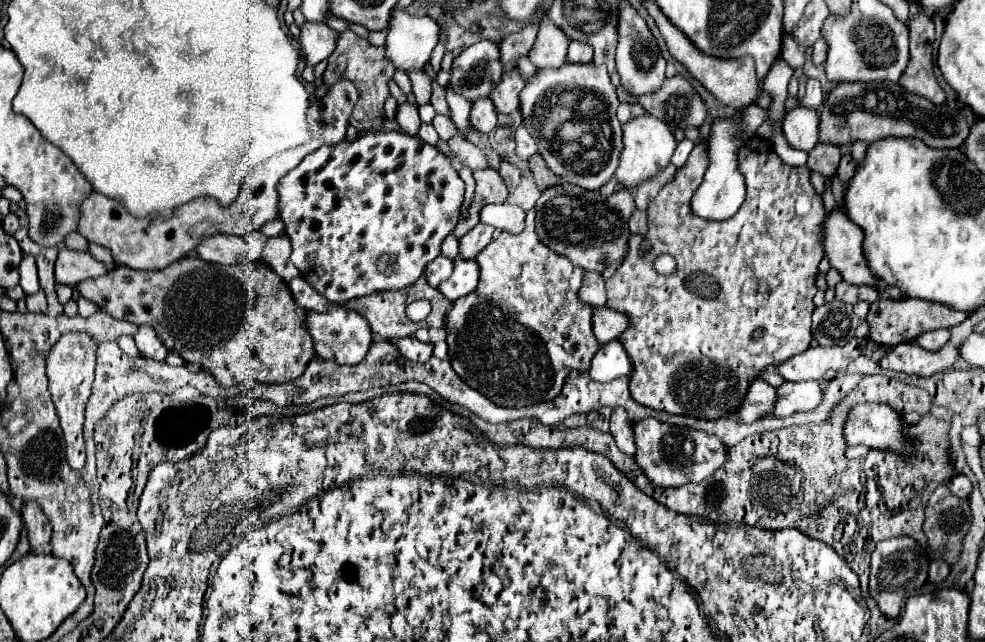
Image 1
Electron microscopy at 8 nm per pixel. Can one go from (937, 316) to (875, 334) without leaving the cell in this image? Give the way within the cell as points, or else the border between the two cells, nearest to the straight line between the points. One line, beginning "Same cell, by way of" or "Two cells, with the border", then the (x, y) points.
Same cell, by way of (885, 316)

